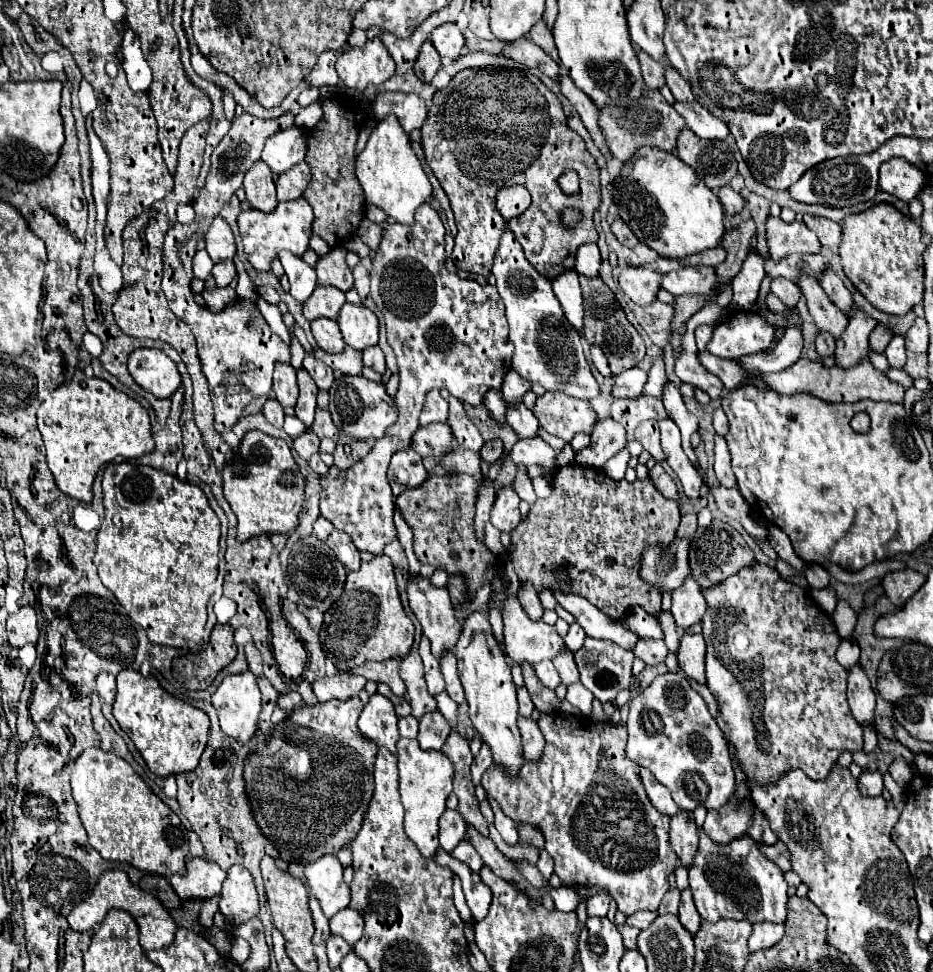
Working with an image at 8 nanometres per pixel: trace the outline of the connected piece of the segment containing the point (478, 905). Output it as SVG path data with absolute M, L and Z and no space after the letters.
M440 851L438 857L434 857L434 861L438 865L450 867L460 877L462 891L464 891L464 897L466 897L466 905L470 907L472 919L474 921L482 921L488 915L488 907L490 907L490 901L492 901L490 887L482 883L482 879L480 879L478 873L466 869L466 865L462 865L456 859L452 859L446 851Z

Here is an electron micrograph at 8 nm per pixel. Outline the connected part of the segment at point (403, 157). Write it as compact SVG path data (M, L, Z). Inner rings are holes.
M386 115L386 119L376 121L364 151L356 159L356 177L366 193L366 201L380 207L404 225L412 225L414 211L432 197L432 185L416 153L412 151L408 135L394 115Z

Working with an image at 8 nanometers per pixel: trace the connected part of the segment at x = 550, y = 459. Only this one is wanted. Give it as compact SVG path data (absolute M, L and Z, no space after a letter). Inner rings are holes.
M532 437L532 439L520 439L514 443L510 457L516 465L540 465L544 471L544 479L552 483L554 479L554 467L556 465L556 451L546 445L540 437Z

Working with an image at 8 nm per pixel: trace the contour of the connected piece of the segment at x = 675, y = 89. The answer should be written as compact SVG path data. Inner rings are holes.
M666 65L664 79L666 79L666 85L670 87L670 91L672 91L672 95L674 95L676 101L686 101L686 103L694 101L694 95L692 95L692 89L690 89L688 81L684 81L674 67Z

